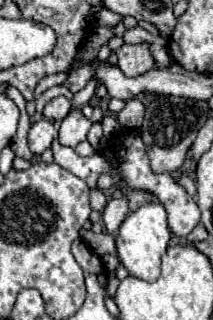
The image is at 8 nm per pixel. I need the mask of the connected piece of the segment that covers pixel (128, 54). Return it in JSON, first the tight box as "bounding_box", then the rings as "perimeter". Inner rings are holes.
{"bounding_box":[116,45,154,77],"perimeter":[[[122,45],[116,55],[118,67],[126,77],[140,77],[154,69],[154,59],[146,45]]]}

